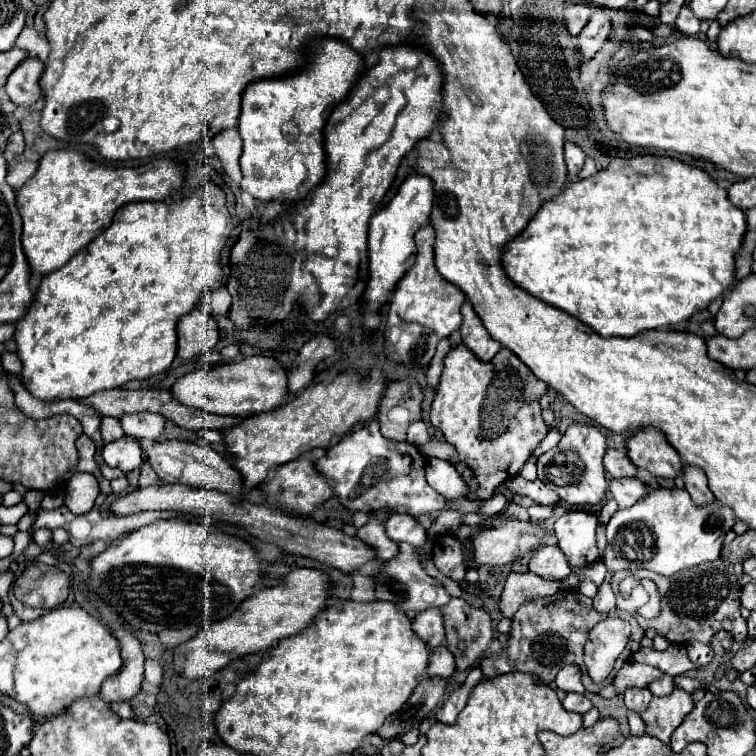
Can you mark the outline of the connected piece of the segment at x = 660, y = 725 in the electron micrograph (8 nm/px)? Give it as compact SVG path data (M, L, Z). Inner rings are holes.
M675 688L671 696L653 696L647 710L641 714L645 722L645 732L669 744L671 734L693 710L693 706L693 696L681 688Z

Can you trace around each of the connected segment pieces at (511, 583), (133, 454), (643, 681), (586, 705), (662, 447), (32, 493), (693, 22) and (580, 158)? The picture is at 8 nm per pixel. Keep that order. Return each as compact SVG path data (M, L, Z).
M509 572L505 590L501 594L499 612L503 618L513 618L519 604L523 604L531 598L539 598L539 596L553 596L557 590L559 590L557 582L543 580L531 572L525 572L525 574Z
M121 438L121 440L105 444L103 460L111 468L119 468L123 472L131 472L143 462L143 452L141 452L141 446L139 446L137 440Z
M627 662L617 672L617 676L613 680L613 686L615 686L617 694L623 694L627 688L647 688L659 676L663 676L663 672L659 672L653 666L639 664L639 662Z
M573 692L565 694L563 700L561 700L561 704L563 704L563 708L567 712L577 712L577 714L585 714L589 708L593 708L593 704L591 704L591 700L587 696L573 694Z
M639 428L633 436L629 436L627 456L637 468L651 472L655 478L681 476L683 462L679 454L663 432L655 428Z
M29 490L23 496L23 501L26 503L30 510L38 510L45 494L41 491Z
M683 6L677 20L675 20L675 26L679 32L683 34L695 34L699 32L699 20L693 16L693 12L689 10L689 6Z
M565 142L565 164L567 164L567 172L571 176L579 174L579 170L583 168L583 162L585 162L585 152L573 144L573 142Z

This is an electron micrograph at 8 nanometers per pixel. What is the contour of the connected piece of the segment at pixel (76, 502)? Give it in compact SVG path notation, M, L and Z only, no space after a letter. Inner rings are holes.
M77 472L65 488L65 506L73 514L87 514L99 496L99 482L93 474Z

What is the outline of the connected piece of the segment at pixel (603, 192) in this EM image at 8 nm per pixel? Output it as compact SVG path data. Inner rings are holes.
M635 156L635 158L615 158L609 162L607 168L599 170L595 176L579 180L565 190L561 190L557 196L547 200L539 212L529 220L525 232L515 236L509 244L503 248L501 266L507 278L519 286L525 288L531 296L545 300L547 304L569 312L583 324L591 326L597 334L611 338L611 336L637 336L643 330L655 330L661 326L673 326L687 318L691 318L695 312L705 310L711 300L725 294L735 284L735 254L743 242L745 234L745 212L735 208L727 192L719 188L701 168L693 168L683 164L675 158L665 156Z

